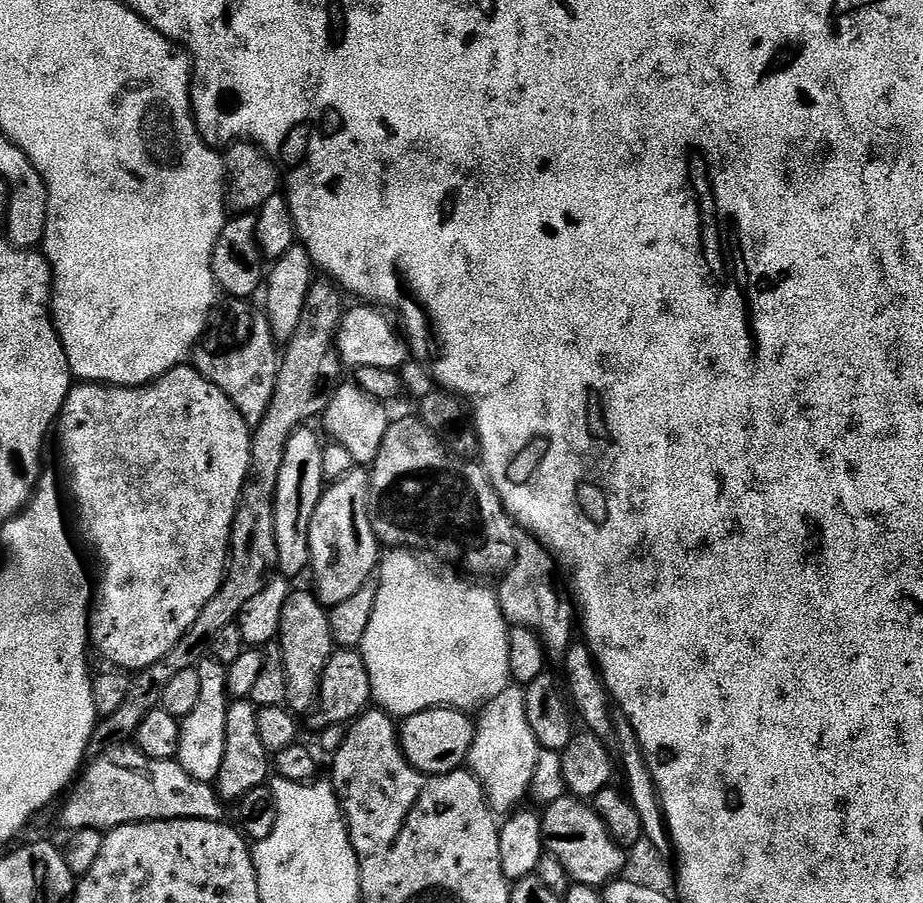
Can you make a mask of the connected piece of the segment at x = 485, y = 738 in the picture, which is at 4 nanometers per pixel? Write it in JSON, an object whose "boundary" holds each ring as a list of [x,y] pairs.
{"boundary":[[[510,684],[498,697],[483,705],[478,715],[475,740],[466,762],[483,786],[493,815],[502,818],[509,815],[524,796],[527,797],[540,747],[526,721],[525,694],[519,685]]]}

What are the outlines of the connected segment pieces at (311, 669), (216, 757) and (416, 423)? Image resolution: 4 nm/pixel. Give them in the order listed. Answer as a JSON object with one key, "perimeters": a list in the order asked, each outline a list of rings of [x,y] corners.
{"perimeters":[[[[293,591],[286,606],[282,606],[278,643],[282,650],[282,662],[286,662],[286,707],[293,714],[311,713],[320,696],[322,674],[334,651],[328,613],[329,609],[311,591]]],[[[205,658],[196,665],[198,678],[202,678],[198,703],[194,705],[194,710],[185,720],[180,721],[180,737],[178,738],[178,754],[176,763],[194,778],[203,784],[212,784],[218,778],[218,770],[222,770],[222,754],[226,754],[226,714],[230,697],[226,678],[228,670],[211,658]]],[[[418,418],[393,419],[389,423],[386,438],[382,438],[376,460],[370,466],[368,513],[376,539],[385,549],[419,550],[424,554],[433,552],[437,561],[448,566],[461,564],[465,573],[476,578],[507,572],[516,557],[518,532],[500,495],[488,481],[488,473],[479,463],[453,456]]]]}

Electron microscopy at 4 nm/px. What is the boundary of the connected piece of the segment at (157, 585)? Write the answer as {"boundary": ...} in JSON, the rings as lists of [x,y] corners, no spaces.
{"boundary":[[[181,366],[170,370],[162,378],[158,378],[152,384],[146,384],[142,388],[116,388],[112,384],[90,384],[87,382],[77,383],[68,391],[68,397],[64,403],[64,408],[60,411],[58,421],[58,432],[60,428],[60,460],[64,463],[64,472],[68,475],[68,488],[72,491],[72,504],[76,507],[76,528],[80,531],[80,536],[84,539],[84,544],[90,551],[96,555],[96,576],[94,572],[94,603],[90,611],[90,644],[93,649],[96,648],[109,660],[109,665],[115,666],[120,670],[127,670],[129,673],[135,674],[141,672],[144,668],[154,666],[154,662],[158,662],[166,654],[170,654],[170,650],[174,650],[174,646],[178,642],[178,638],[182,638],[182,634],[186,634],[186,630],[190,630],[190,626],[194,626],[194,622],[198,622],[198,614],[202,614],[202,606],[206,606],[206,602],[210,602],[210,598],[214,598],[214,594],[218,594],[218,590],[222,586],[226,569],[228,566],[228,543],[230,542],[230,534],[232,533],[232,523],[236,517],[236,511],[240,505],[240,495],[242,494],[242,486],[246,482],[246,474],[250,470],[250,450],[252,449],[252,432],[247,422],[242,418],[242,414],[238,414],[238,410],[234,406],[234,402],[230,402],[230,398],[226,398],[226,394],[222,394],[222,390],[218,390],[218,386],[214,386],[214,382],[210,382],[206,378],[202,378],[202,374],[195,366]]]}

